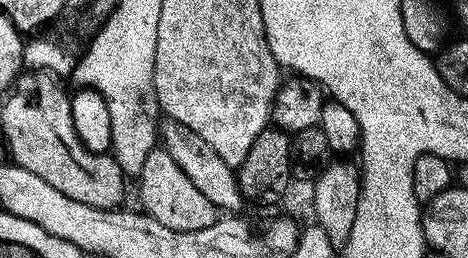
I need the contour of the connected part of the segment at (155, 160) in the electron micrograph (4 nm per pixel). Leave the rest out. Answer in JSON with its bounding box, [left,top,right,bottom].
[142,146,220,232]

